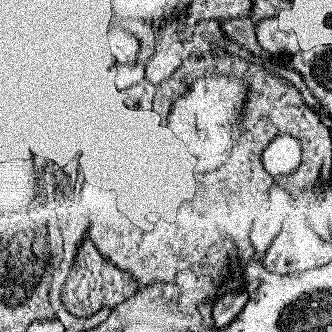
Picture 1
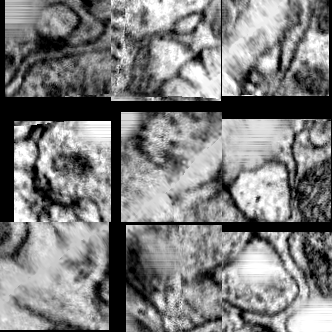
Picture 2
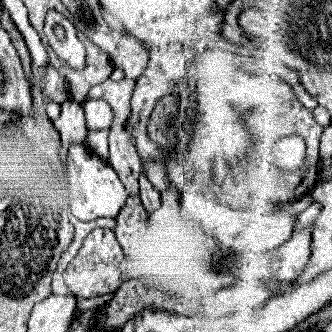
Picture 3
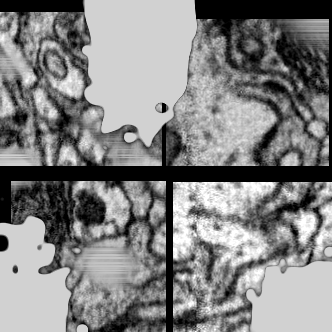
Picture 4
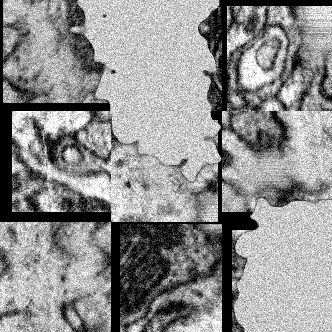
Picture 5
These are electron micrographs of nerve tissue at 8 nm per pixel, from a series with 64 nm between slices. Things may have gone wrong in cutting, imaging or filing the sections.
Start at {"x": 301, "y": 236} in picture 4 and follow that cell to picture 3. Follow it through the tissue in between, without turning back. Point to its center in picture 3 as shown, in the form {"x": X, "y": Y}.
{"x": 305, "y": 219}

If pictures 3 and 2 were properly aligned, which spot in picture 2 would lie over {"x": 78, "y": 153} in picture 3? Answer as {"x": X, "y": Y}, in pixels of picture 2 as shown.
{"x": 281, "y": 159}

